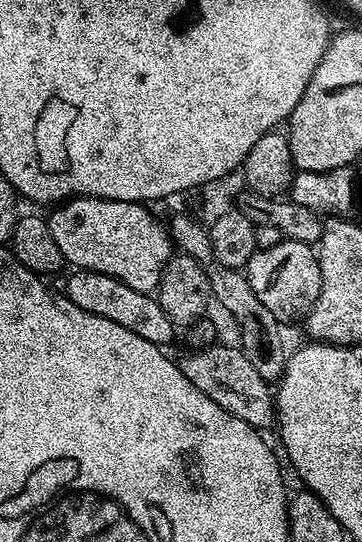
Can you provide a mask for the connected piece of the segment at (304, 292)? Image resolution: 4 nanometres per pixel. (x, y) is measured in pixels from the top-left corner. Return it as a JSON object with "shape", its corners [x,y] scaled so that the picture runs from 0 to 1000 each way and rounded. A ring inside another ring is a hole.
{"shape":[[[785,441],[754,452],[754,459],[710,459],[682,485],[677,506],[713,554],[773,592],[834,590],[887,541],[881,472],[854,448]]]}

